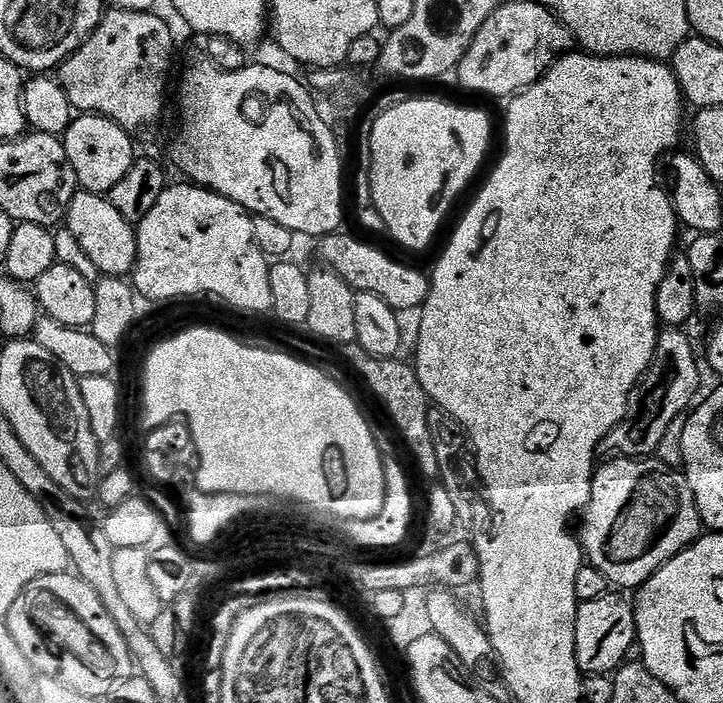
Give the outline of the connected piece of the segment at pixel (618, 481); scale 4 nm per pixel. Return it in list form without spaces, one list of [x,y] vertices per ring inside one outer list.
[[[615,458],[595,469],[590,502],[584,507],[584,525],[578,539],[587,563],[599,570],[609,585],[639,589],[666,562],[696,543],[702,535],[700,511],[683,471],[667,468],[660,458]]]

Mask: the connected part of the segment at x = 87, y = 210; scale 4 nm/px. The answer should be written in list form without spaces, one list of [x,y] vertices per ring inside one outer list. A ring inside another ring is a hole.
[[[77,191],[76,197],[70,202],[66,217],[66,227],[74,238],[78,238],[78,243],[82,245],[82,251],[90,257],[90,262],[98,266],[101,274],[106,276],[127,277],[136,266],[136,229],[118,210],[114,210],[111,199],[107,195],[99,192]]]

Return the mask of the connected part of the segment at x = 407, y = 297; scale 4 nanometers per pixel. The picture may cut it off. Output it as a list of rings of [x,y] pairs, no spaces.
[[[329,234],[319,241],[320,256],[327,267],[337,272],[356,292],[378,294],[397,314],[412,308],[423,309],[424,299],[428,297],[429,277],[408,264],[391,260],[384,252],[379,252],[372,244],[363,244],[352,236]]]

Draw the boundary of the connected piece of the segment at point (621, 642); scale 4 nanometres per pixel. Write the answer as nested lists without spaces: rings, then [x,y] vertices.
[[[605,594],[585,600],[576,610],[576,657],[581,673],[589,676],[606,676],[615,673],[629,659],[628,651],[633,651],[636,639],[636,610],[620,596]]]

